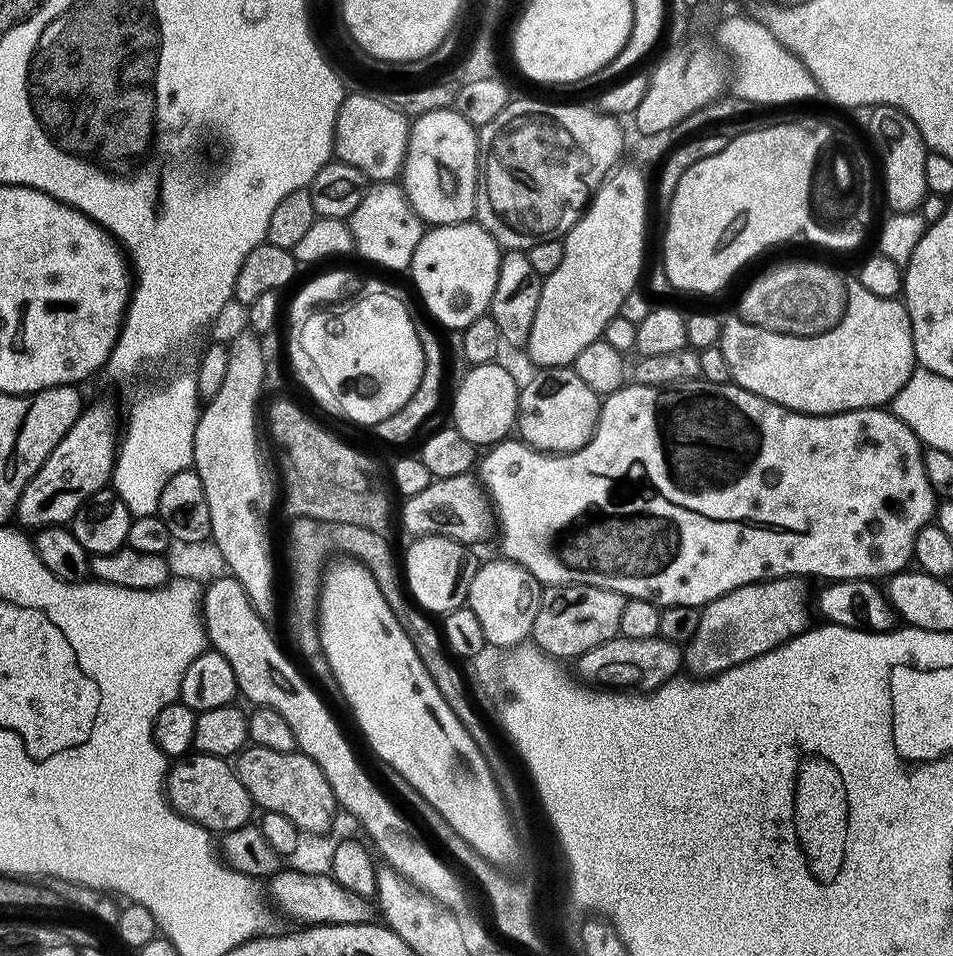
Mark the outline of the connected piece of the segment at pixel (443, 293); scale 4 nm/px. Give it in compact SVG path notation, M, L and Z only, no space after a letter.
M465 222L429 227L418 242L418 250L414 250L410 269L416 292L428 307L427 315L437 325L445 324L448 330L462 330L474 318L485 315L492 307L501 255L500 245L481 224Z

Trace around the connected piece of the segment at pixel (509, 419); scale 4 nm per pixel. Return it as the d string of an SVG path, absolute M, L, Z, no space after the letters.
M500 362L478 364L467 369L459 377L456 397L452 400L451 423L466 438L466 442L477 446L491 446L500 443L517 427L516 401L518 380L511 376Z

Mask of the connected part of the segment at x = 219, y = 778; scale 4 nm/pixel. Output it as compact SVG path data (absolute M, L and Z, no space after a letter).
M199 754L180 758L169 767L166 781L168 803L188 820L207 828L209 833L227 834L253 819L254 801L236 777L235 767L227 759Z

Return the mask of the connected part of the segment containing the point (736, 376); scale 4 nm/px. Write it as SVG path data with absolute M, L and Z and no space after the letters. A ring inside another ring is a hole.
M859 286L852 292L848 320L824 340L780 340L780 336L741 327L735 315L725 315L718 347L730 362L732 380L741 388L810 416L891 405L917 367L907 308L899 299L878 298ZM740 339L748 343L745 348Z

